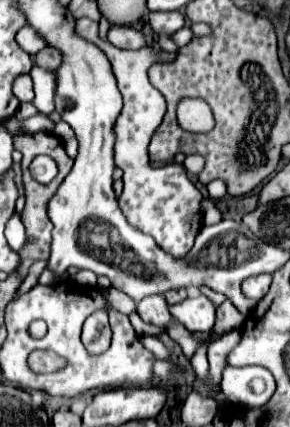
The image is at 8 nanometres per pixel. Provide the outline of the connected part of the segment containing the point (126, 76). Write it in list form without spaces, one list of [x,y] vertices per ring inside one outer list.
[[[82,17],[76,21],[76,31],[84,35],[84,39],[96,43],[110,59],[114,75],[118,79],[118,89],[122,93],[122,111],[116,119],[116,147],[114,147],[114,163],[124,171],[124,191],[120,195],[120,209],[128,223],[138,231],[150,235],[160,249],[168,251],[172,257],[184,257],[200,233],[202,221],[198,215],[202,193],[190,181],[186,169],[178,163],[166,163],[162,167],[154,167],[148,159],[148,143],[162,123],[166,101],[164,95],[148,81],[148,67],[156,61],[174,59],[176,53],[154,51],[152,47],[142,47],[140,51],[120,51],[112,43],[106,43],[98,37],[98,23]]]

